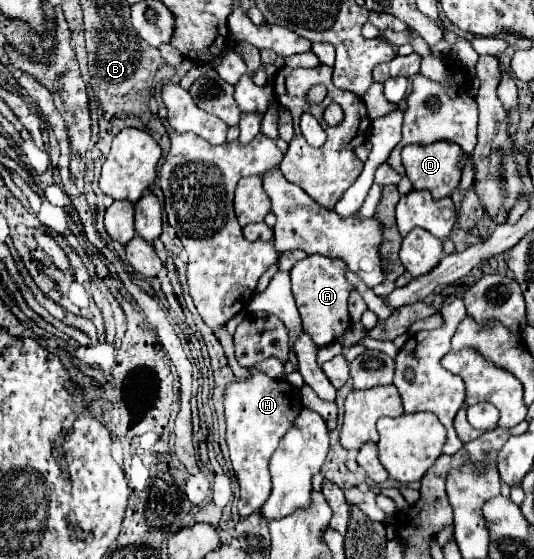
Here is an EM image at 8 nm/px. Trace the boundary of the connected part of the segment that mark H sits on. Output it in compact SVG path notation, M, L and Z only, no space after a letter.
M250 367L248 371L250 371L248 379L244 381L234 379L232 383L226 385L226 393L224 393L226 443L228 443L234 473L240 483L238 511L244 517L256 513L270 497L270 489L272 489L270 471L268 471L270 457L276 451L280 439L286 435L288 427L292 427L292 421L302 411L300 393L288 381L272 379L254 367Z

